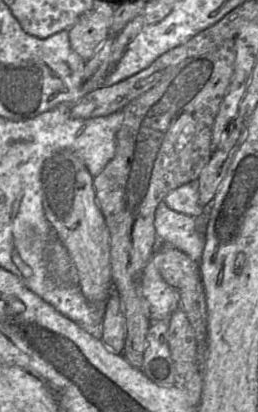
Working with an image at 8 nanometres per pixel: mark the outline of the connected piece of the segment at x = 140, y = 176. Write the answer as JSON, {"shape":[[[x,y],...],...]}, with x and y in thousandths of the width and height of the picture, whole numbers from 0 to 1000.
{"shape":[[[911,95],[868,97],[795,129],[733,138],[593,214],[500,248],[469,267],[477,296],[450,325],[450,364],[407,408],[360,432],[372,490],[422,561],[438,704],[477,735],[484,837],[473,862],[508,888],[550,893],[566,816],[585,789],[578,740],[550,716],[539,677],[616,590],[597,553],[612,495],[674,459],[767,434],[814,388],[822,313],[853,252],[891,206],[915,146]]]}

